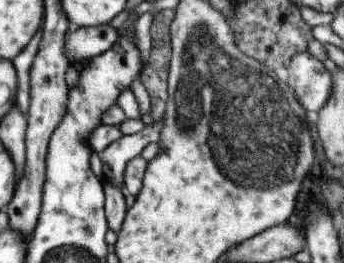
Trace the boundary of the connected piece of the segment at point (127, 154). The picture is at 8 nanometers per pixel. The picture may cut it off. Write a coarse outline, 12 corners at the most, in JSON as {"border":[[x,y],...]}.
{"border":[[161,121],[123,135],[98,153],[103,179],[123,189],[130,159],[159,139]]}

